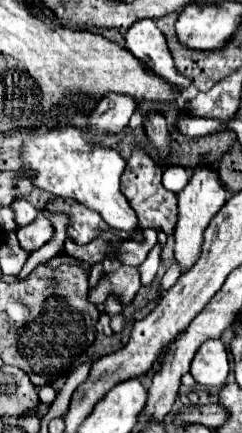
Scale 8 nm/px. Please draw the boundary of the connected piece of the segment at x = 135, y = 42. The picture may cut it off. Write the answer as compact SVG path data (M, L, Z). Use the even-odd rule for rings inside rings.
M140 20L136 22L124 36L126 40L126 48L144 64L148 64L148 68L152 68L152 72L156 76L160 76L162 80L166 80L170 86L184 90L190 86L190 78L186 78L184 74L178 72L172 54L168 50L166 38L164 34L158 30L158 26L154 24L154 20Z

